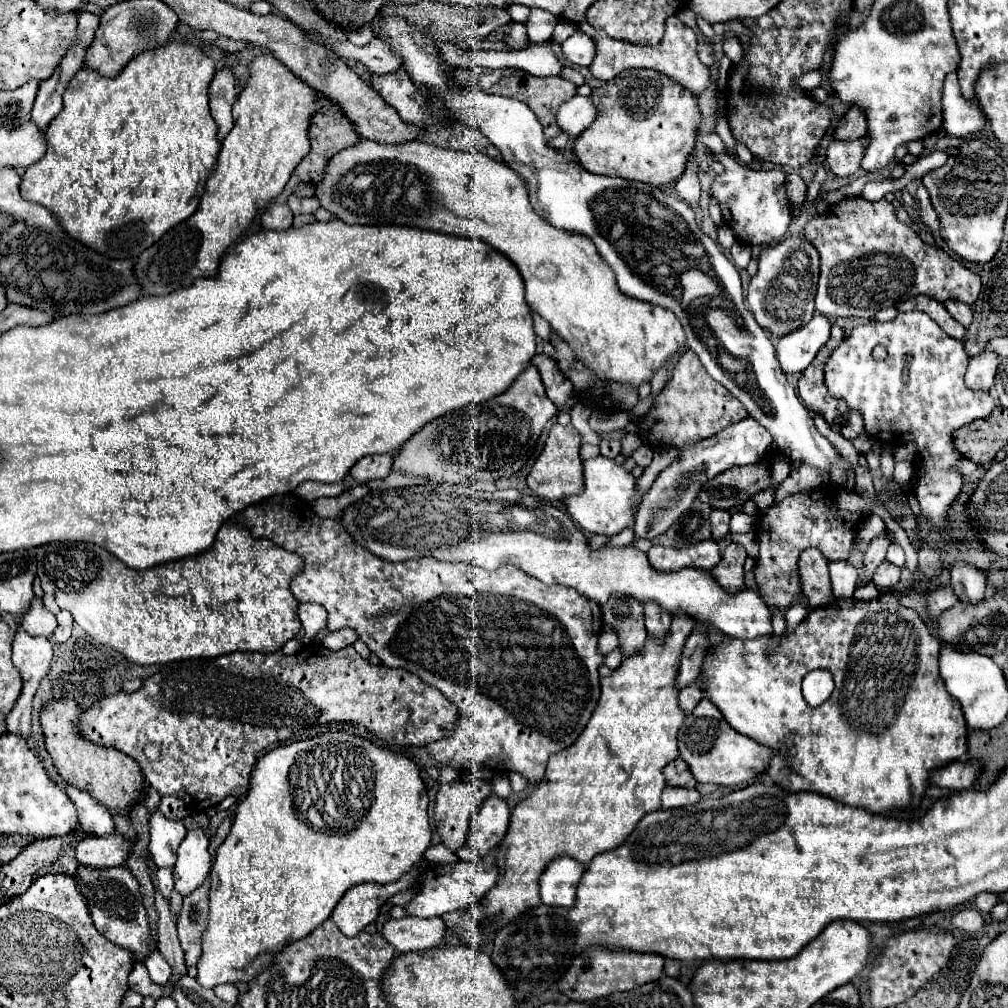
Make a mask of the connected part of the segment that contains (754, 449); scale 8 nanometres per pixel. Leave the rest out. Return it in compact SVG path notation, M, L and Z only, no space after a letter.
M747 415L739 423L733 423L727 429L683 449L673 459L673 463L659 473L659 477L643 497L643 503L637 509L637 517L635 517L635 535L643 531L645 535L643 539L655 539L663 531L667 531L673 525L673 521L677 521L679 515L687 511L689 505L695 501L697 491L701 489L701 483L705 483L707 479L713 479L713 475L729 467L757 463L765 455L771 443L773 443L773 435L761 423L757 423L753 417Z

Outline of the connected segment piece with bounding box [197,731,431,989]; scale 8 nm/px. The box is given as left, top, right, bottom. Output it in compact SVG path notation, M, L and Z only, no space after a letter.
M329 731L319 737L297 741L293 745L283 745L283 747L277 747L277 749L265 753L251 773L249 793L247 793L245 801L241 801L237 805L231 831L229 831L227 839L223 841L223 845L219 845L217 857L211 867L209 917L207 917L209 923L203 933L203 943L201 943L203 953L197 963L197 971L199 971L197 981L209 989L213 989L221 983L233 983L233 985L239 981L249 983L253 977L257 977L257 973L265 971L273 963L275 953L279 953L287 943L303 939L315 927L319 927L325 919L329 919L335 905L339 903L339 899L343 897L343 893L349 887L359 885L363 881L391 883L391 881L397 881L403 873L411 871L411 867L423 859L423 853L431 845L431 827L429 827L427 805L429 805L429 797L427 797L427 791L421 781L417 765L411 759L397 755L389 749L377 747L359 735L351 735L351 733L343 733L343 731Z

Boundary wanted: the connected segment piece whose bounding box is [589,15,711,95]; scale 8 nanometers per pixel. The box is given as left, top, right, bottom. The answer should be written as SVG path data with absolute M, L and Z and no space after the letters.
M671 15L667 19L665 27L667 29L665 29L665 37L661 39L661 43L651 45L651 47L625 43L621 39L613 39L613 37L601 33L601 31L591 31L591 35L595 39L595 45L597 45L597 55L595 55L595 59L593 59L591 67L589 67L593 77L601 79L601 81L611 81L611 79L619 77L621 73L625 73L629 69L653 69L653 71L659 71L659 73L667 75L675 83L679 83L683 89L689 89L693 95L699 95L701 91L705 91L709 87L711 73L697 57L697 37L695 37L695 31L689 29L675 15Z

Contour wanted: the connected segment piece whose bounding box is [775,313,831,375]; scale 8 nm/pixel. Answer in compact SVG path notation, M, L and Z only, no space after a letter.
M813 315L813 319L801 327L801 331L793 331L793 335L785 335L775 341L775 355L779 367L785 375L805 371L815 359L817 351L829 341L831 321L825 315Z

